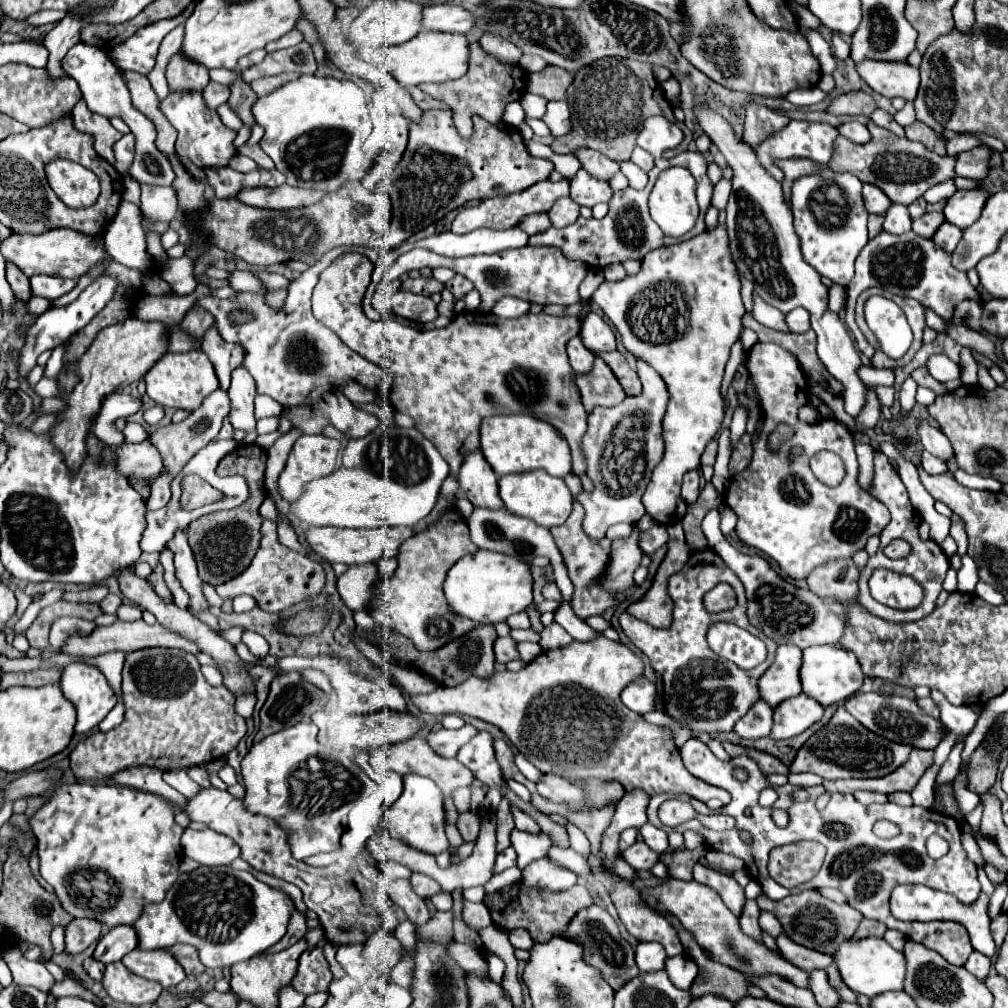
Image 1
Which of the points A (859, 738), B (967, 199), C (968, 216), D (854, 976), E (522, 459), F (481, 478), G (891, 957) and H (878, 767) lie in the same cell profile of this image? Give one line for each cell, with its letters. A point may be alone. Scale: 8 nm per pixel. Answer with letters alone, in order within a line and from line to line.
A H
B C
D G
E
F

